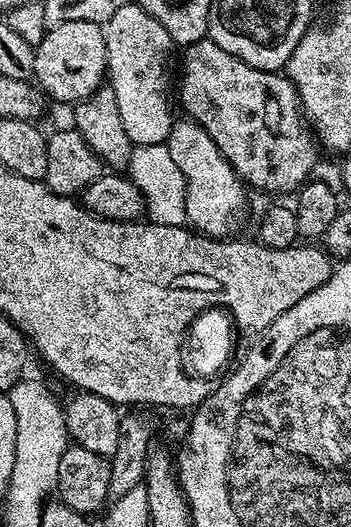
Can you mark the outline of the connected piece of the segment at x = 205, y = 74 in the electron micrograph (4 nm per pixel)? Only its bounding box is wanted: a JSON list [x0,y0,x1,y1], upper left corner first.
[181,36,319,190]

